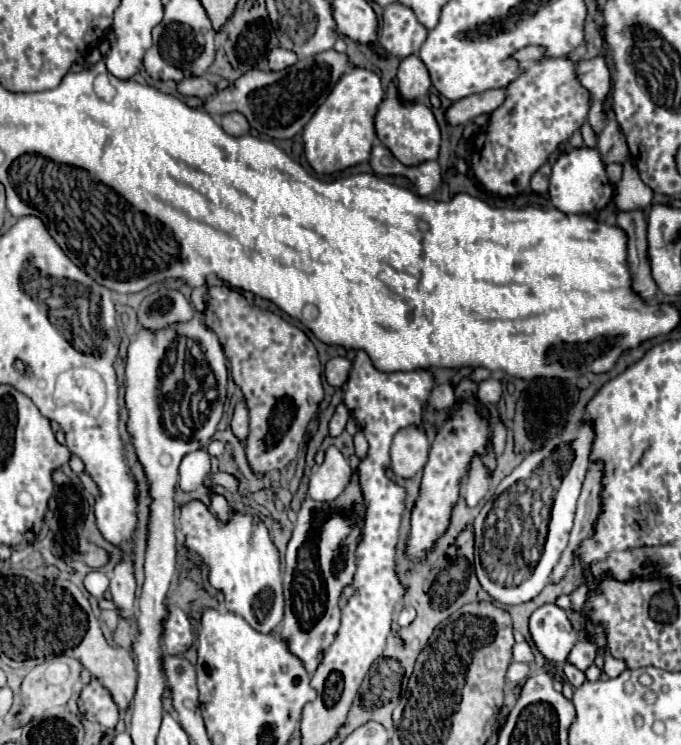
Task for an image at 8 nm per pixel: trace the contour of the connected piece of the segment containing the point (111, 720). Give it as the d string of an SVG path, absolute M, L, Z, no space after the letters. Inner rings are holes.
M92 678L92 682L80 692L78 706L88 720L98 722L100 726L114 728L118 722L118 706L114 704L110 692L96 678Z

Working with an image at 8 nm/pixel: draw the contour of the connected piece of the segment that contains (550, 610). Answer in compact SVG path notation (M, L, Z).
M540 606L530 616L530 636L548 664L564 664L572 646L586 640L584 632L574 632L566 612L558 606Z

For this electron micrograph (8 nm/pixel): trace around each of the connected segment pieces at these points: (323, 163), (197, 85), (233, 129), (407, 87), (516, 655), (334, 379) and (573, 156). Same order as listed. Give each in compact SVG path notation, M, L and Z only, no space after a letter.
M356 68L340 78L326 102L318 108L302 132L304 154L316 174L334 174L370 158L370 148L376 140L374 116L382 100L384 88L374 72Z
M184 78L176 82L176 90L184 96L200 96L200 98L206 98L208 94L216 92L206 78Z
M230 112L222 116L222 128L230 134L230 136L242 136L250 132L250 124L248 120L240 114L240 112Z
M406 56L398 68L398 90L404 100L416 100L428 94L430 76L418 56Z
M526 642L514 644L514 648L512 648L512 658L514 658L514 662L526 662L526 664L534 660L532 650L530 650L530 646L528 646Z
M342 356L330 358L326 364L326 370L324 370L326 382L334 388L340 388L346 382L348 372L350 372L350 360L348 358L342 358Z
M570 148L552 166L550 176L550 200L566 214L594 214L602 210L614 196L614 186L606 176L606 168L596 148Z

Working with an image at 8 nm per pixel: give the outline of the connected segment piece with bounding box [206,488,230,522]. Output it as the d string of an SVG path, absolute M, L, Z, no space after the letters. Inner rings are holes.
M206 488L208 490L208 498L210 498L210 508L212 508L212 512L222 520L222 522L226 522L228 520L228 502L226 502L226 498L224 496L220 496L220 494L216 494L212 488Z

